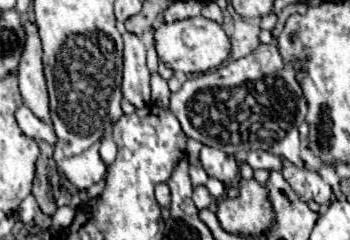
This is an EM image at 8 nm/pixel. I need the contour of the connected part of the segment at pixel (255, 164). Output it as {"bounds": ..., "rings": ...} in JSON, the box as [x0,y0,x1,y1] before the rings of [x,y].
{"bounds":[246,150,284,170],"rings":[[[258,150],[258,152],[248,152],[246,162],[248,162],[254,170],[258,170],[258,168],[266,168],[266,170],[282,170],[282,166],[284,166],[284,160],[282,160],[280,156],[274,156],[274,154],[262,152],[262,150]]]}

